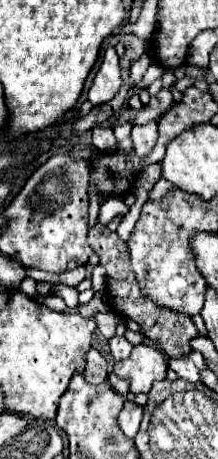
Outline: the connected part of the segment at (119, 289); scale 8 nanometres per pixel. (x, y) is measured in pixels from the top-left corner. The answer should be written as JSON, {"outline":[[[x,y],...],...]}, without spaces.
{"outline":[[[97,223],[89,231],[89,247],[99,255],[99,263],[107,269],[107,299],[109,299],[111,309],[115,309],[117,313],[123,313],[127,319],[133,319],[135,323],[139,323],[143,329],[143,335],[147,339],[151,339],[167,357],[183,357],[183,355],[191,353],[189,343],[193,337],[199,335],[191,317],[177,313],[177,311],[161,309],[161,307],[153,305],[147,297],[141,295],[139,285],[135,281],[135,273],[131,269],[127,243],[121,241],[117,237],[117,233],[111,233],[107,227]]]}

